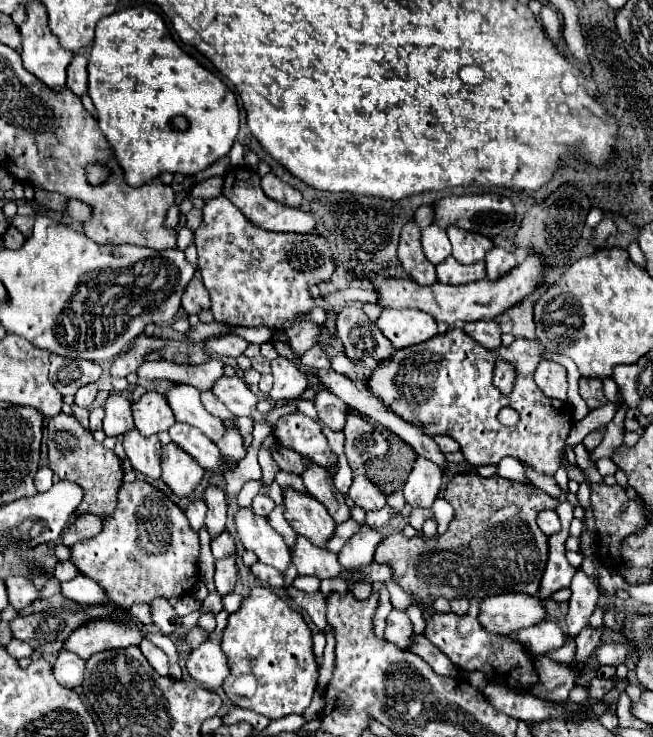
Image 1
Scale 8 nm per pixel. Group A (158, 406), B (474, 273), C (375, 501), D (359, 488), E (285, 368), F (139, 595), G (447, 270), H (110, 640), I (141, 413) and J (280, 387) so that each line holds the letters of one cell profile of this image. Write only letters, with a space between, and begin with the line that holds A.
A I
B G
C D
E J
F
H

